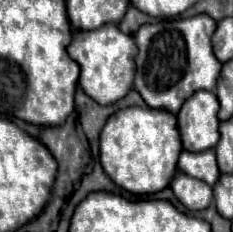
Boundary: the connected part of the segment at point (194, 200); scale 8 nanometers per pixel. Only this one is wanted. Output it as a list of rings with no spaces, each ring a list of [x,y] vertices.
[[[178,172],[174,176],[170,188],[180,204],[188,210],[204,210],[212,202],[212,188],[198,178],[190,178],[184,172]]]

